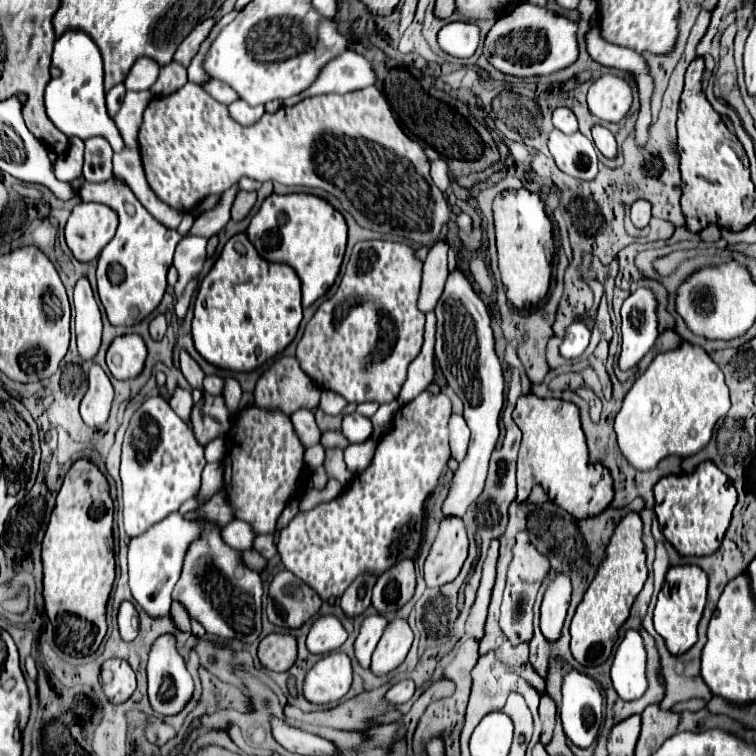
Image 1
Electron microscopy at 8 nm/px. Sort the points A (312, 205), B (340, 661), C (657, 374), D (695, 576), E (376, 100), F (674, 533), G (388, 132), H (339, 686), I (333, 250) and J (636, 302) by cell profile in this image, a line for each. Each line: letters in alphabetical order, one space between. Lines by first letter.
A I
B H
C
D
E G
F
J

